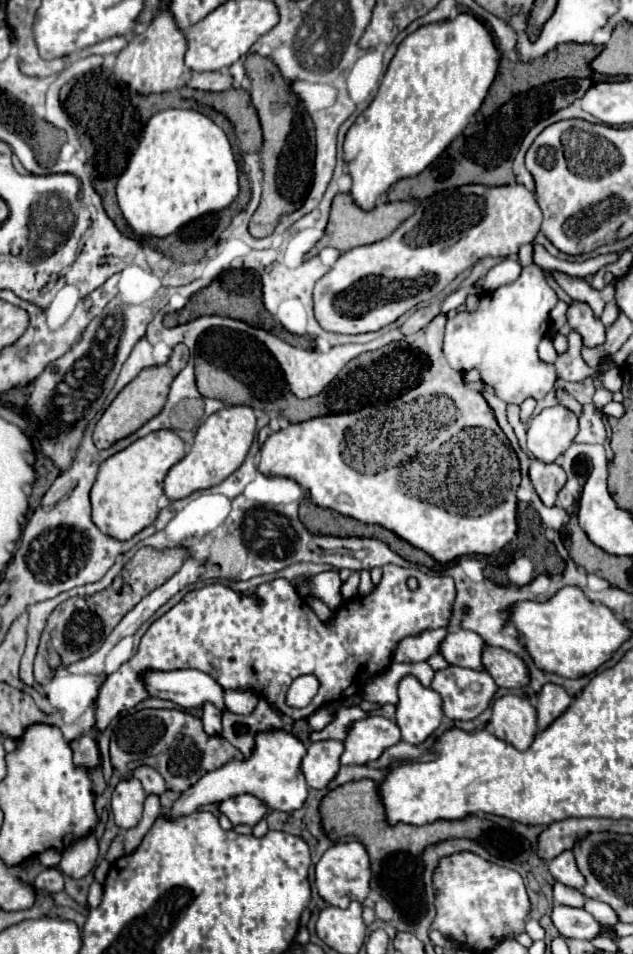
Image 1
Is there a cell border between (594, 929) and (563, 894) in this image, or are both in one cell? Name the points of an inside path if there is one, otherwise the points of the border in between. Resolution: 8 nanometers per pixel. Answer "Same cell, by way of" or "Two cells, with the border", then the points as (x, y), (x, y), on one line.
Two cells, with the border (554, 903), (563, 904), (564, 906), (573, 906), (574, 908), (583, 908)

